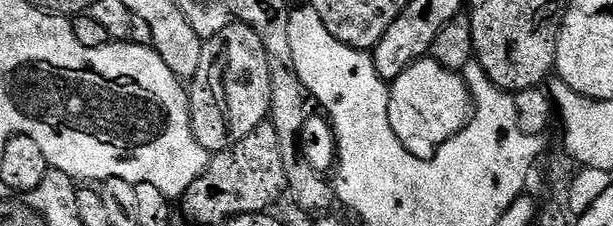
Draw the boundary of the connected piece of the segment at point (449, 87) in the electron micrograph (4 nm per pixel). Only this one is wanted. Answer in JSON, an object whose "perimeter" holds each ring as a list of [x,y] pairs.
{"perimeter":[[[432,58],[417,60],[407,66],[399,78],[392,80],[387,99],[389,121],[391,130],[395,130],[395,138],[399,138],[401,145],[412,156],[420,157],[426,155],[425,148],[432,149],[447,143],[456,134],[459,121],[471,108],[469,88],[464,79]]]}

